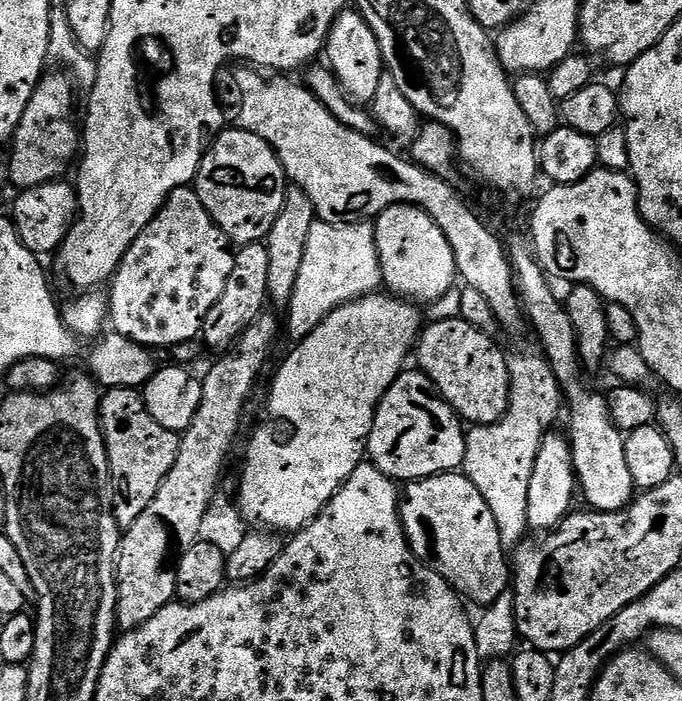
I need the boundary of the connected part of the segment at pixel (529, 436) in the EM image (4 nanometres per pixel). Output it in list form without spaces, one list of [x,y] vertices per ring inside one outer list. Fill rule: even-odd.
[[[516,352],[508,356],[510,370],[510,406],[506,414],[493,424],[478,424],[467,429],[464,441],[466,454],[462,471],[478,486],[494,522],[498,522],[498,538],[511,541],[510,515],[523,517],[526,490],[534,474],[534,458],[544,441],[544,435],[553,431],[556,419],[562,416],[562,393],[554,370],[543,355]]]

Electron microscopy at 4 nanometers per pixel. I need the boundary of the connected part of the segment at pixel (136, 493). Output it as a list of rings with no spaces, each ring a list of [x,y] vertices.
[[[110,388],[103,393],[100,402],[100,428],[104,431],[104,445],[108,451],[108,474],[110,477],[110,491],[112,493],[112,513],[120,523],[121,529],[128,529],[150,502],[154,502],[154,494],[162,486],[166,474],[174,466],[180,449],[180,436],[177,433],[166,430],[166,426],[160,425],[146,410],[146,402],[143,395],[135,388]]]

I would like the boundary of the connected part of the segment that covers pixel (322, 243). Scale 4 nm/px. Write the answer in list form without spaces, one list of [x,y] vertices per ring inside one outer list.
[[[317,220],[314,226],[310,226],[310,235],[306,237],[306,254],[302,258],[302,267],[298,269],[298,282],[294,282],[292,297],[286,305],[288,332],[293,336],[293,341],[305,340],[331,312],[338,310],[343,304],[349,304],[351,300],[358,300],[362,296],[379,293],[383,282],[376,230],[371,223],[327,224],[324,220]]]

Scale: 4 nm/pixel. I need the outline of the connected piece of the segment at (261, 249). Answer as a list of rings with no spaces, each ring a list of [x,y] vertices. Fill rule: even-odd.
[[[267,243],[246,244],[235,249],[234,270],[230,270],[230,278],[226,278],[226,290],[222,290],[222,298],[206,314],[202,340],[212,348],[227,350],[235,344],[237,338],[253,324],[265,311],[269,303],[268,283],[270,282],[270,254]]]

